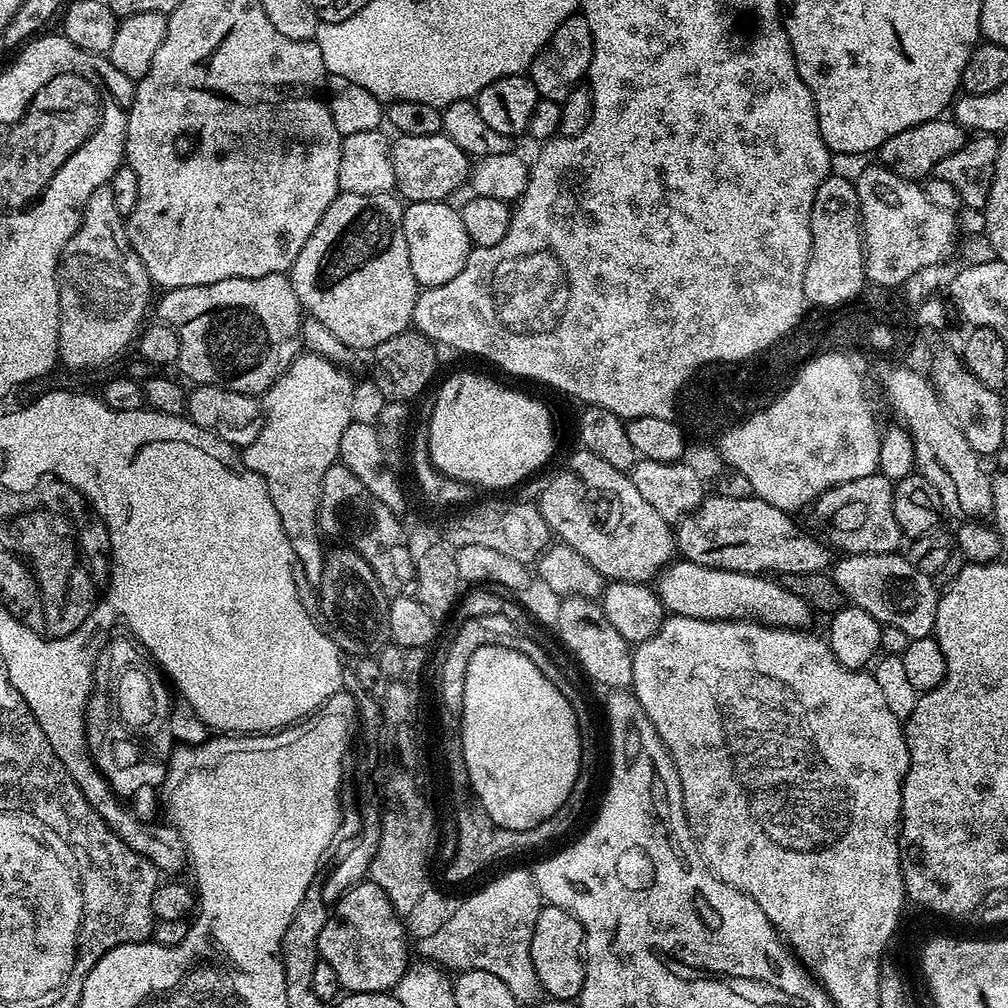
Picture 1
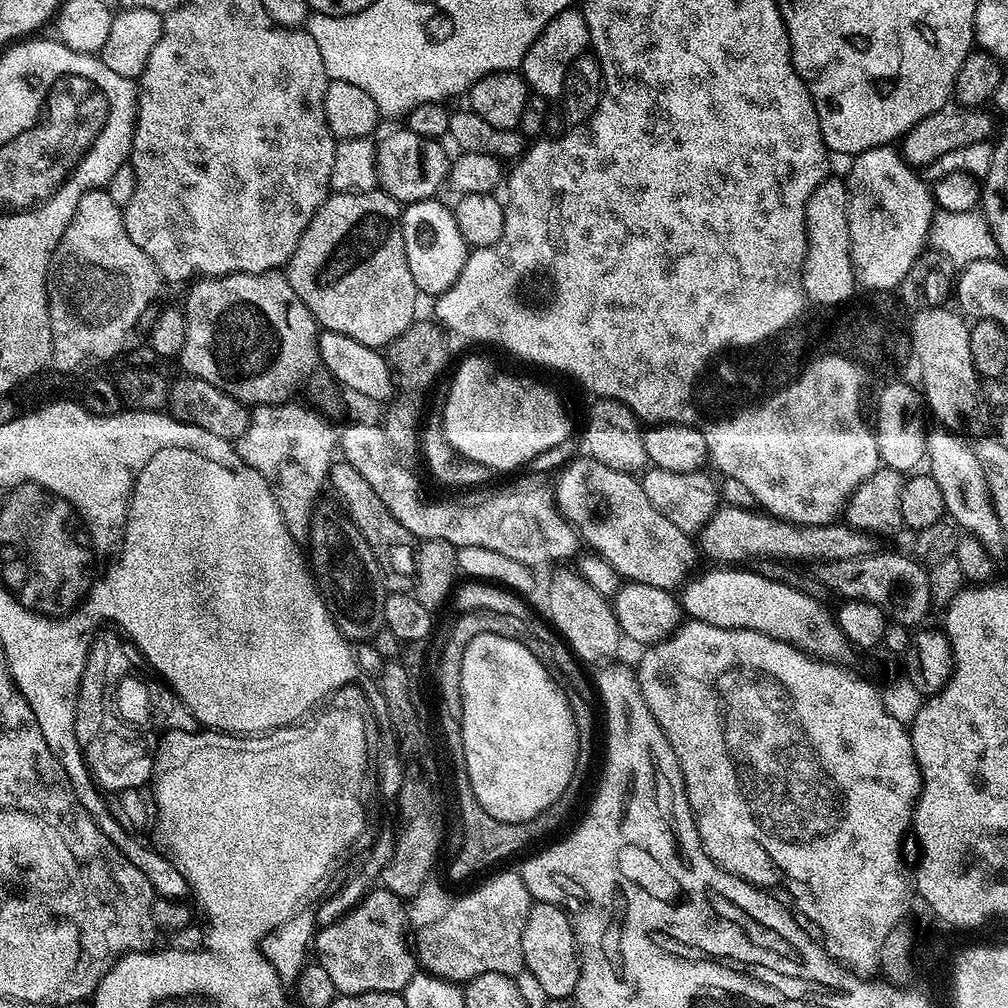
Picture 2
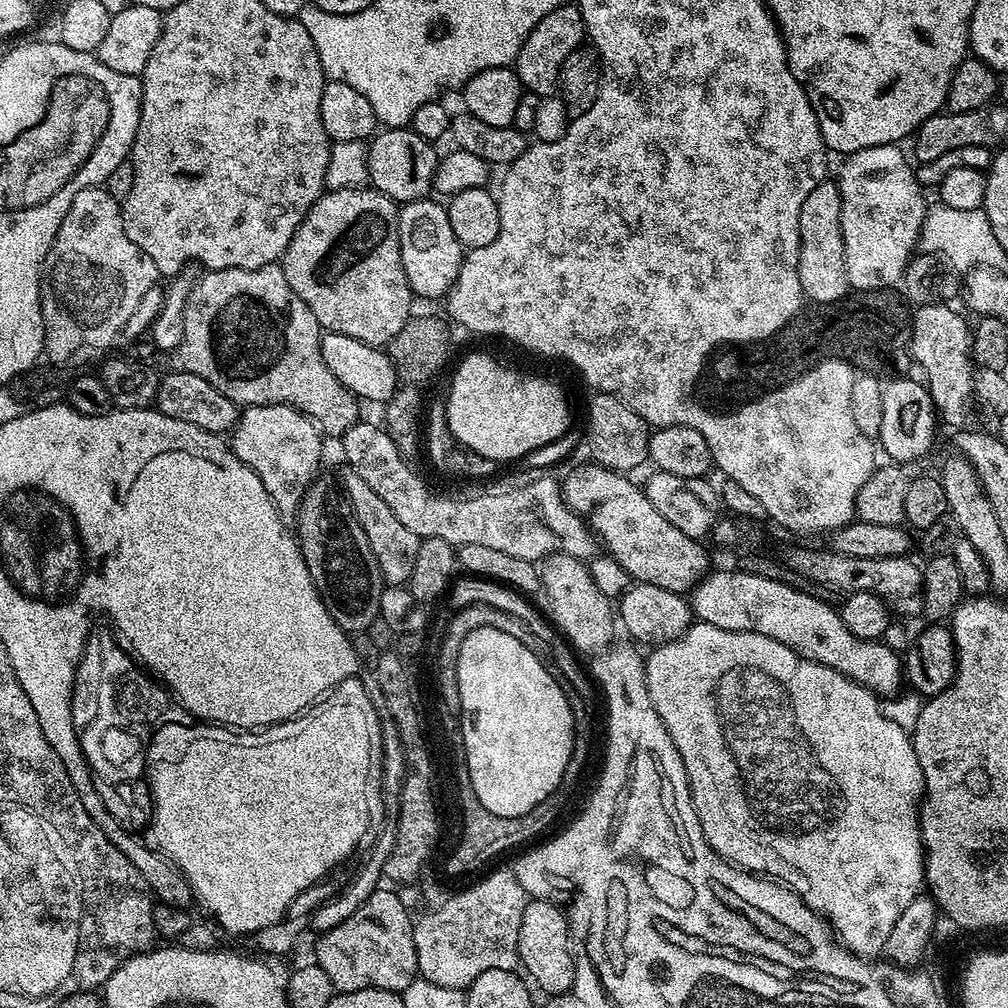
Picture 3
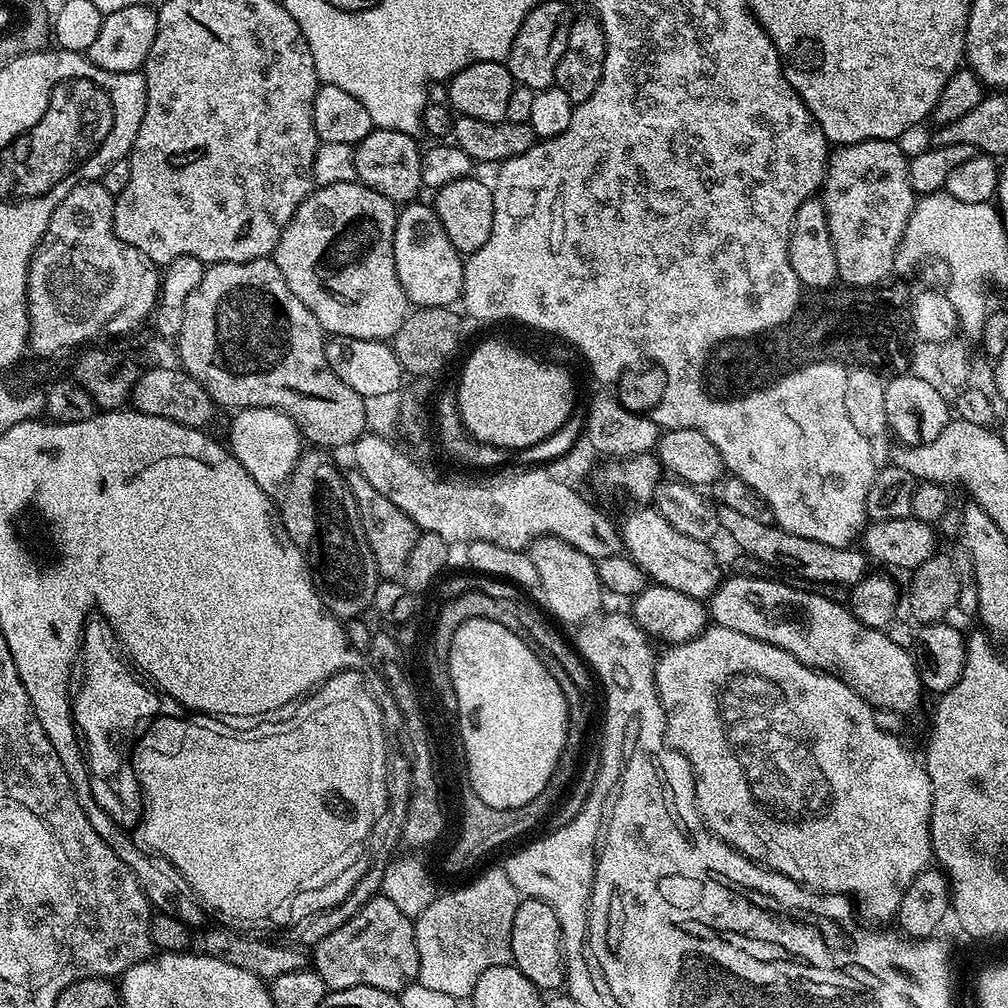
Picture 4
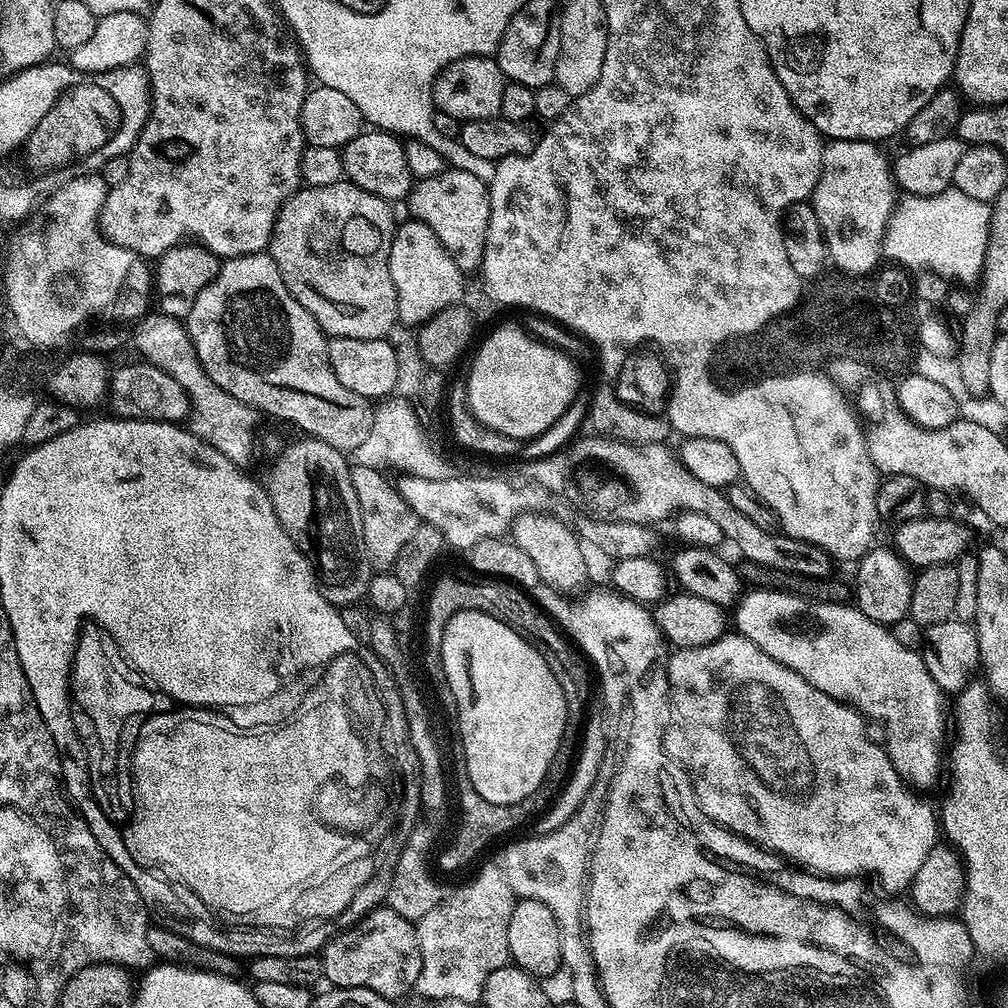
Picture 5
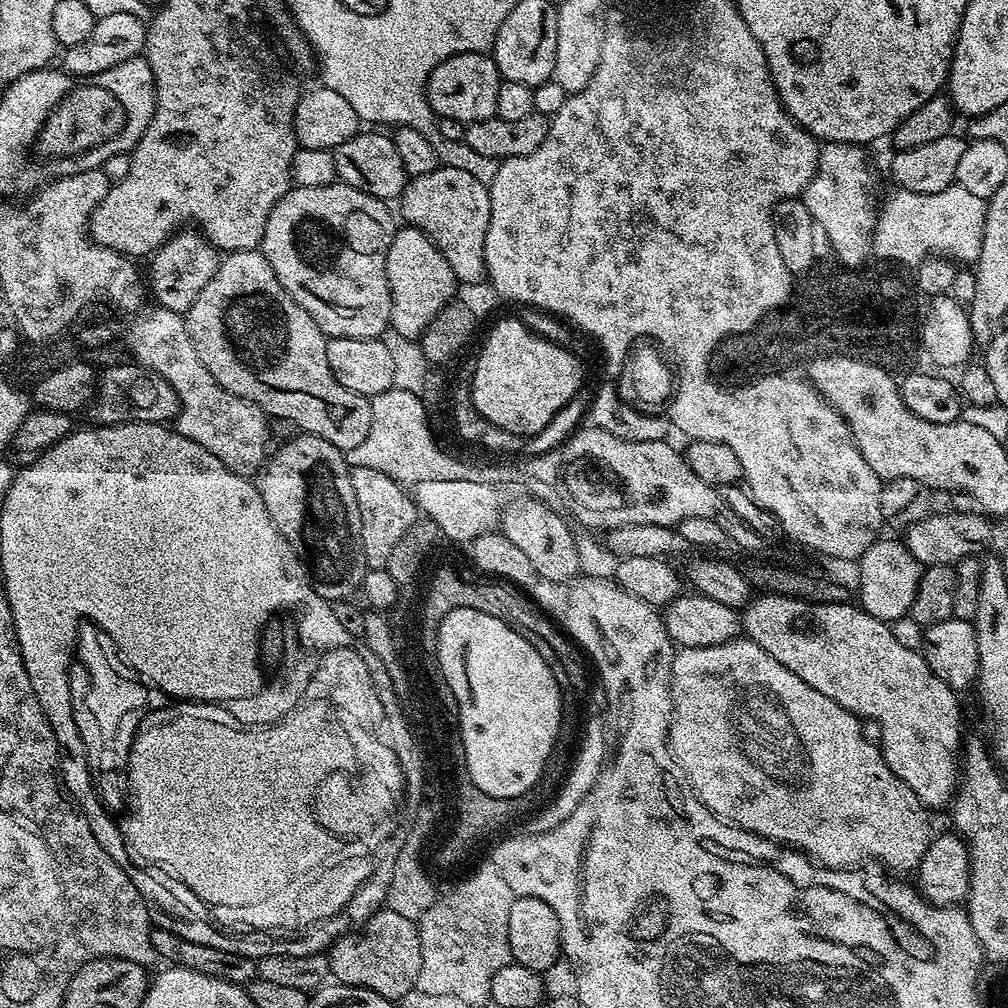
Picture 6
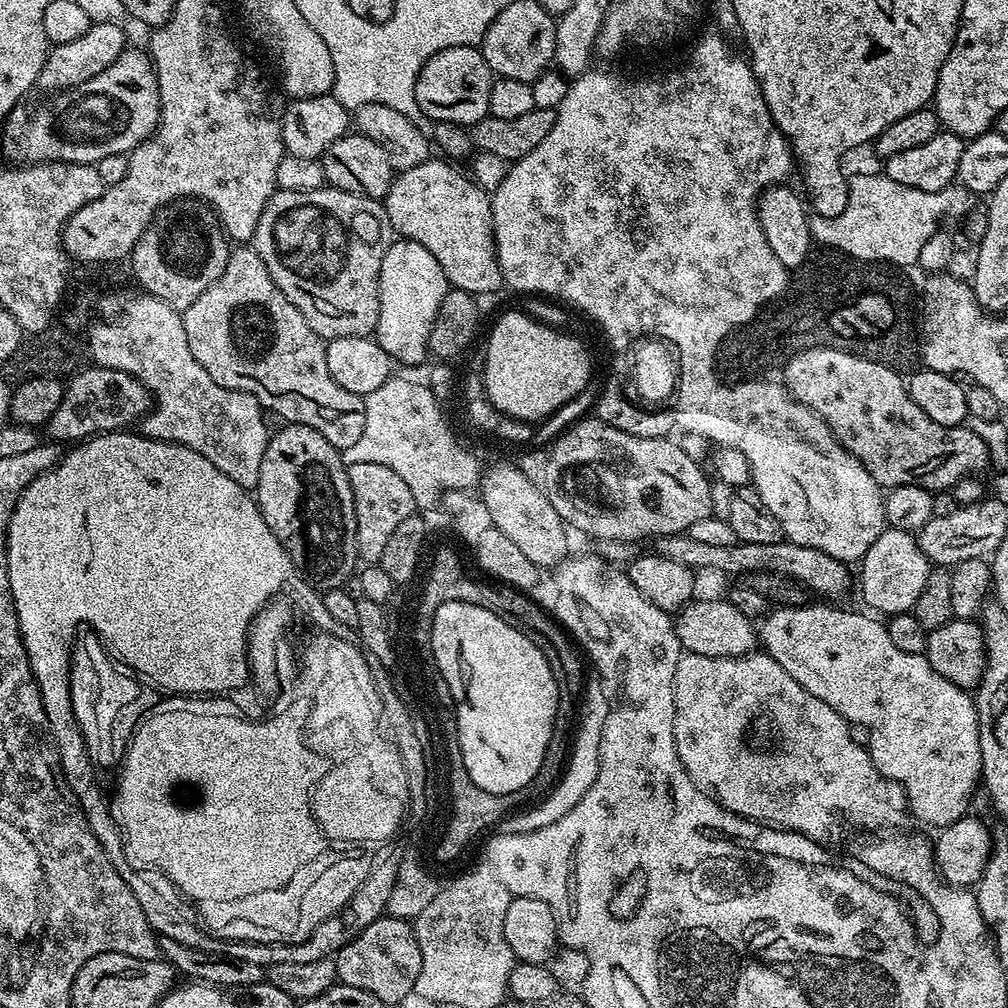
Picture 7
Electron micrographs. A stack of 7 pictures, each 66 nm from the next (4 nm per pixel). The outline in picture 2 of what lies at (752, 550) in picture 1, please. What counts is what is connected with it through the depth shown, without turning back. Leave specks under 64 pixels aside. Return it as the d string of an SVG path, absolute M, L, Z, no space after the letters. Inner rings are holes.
M721 506L716 513L704 523L698 533L698 548L704 552L715 563L720 566L740 566L743 560L778 560L781 562L800 562L805 560L808 564L819 566L830 562L842 562L842 558L858 558L869 555L873 551L873 537L865 532L858 531L844 522L833 522L831 524L791 524L789 520L779 520L776 516L769 516L763 510L752 508L733 508Z

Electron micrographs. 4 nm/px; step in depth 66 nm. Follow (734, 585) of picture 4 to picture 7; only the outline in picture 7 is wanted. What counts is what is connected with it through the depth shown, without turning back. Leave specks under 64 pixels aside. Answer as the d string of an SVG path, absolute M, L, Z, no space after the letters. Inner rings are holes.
M828 602L812 603L805 603L799 608L773 607L758 624L758 640L763 651L767 652L770 658L774 658L774 662L778 662L778 666L782 666L786 670L786 674L790 674L790 678L794 678L794 682L798 682L798 686L810 690L810 694L814 694L814 698L822 698L822 702L826 702L826 706L838 710L838 714L842 714L842 718L847 720L849 725L861 724L868 731L866 747L872 756L874 766L887 780L893 780L902 786L902 790L908 796L911 815L915 819L917 816L918 819L933 824L936 830L944 829L948 824L958 822L969 811L968 803L971 802L976 788L978 792L983 773L980 723L976 713L975 699L965 689L954 686L954 682L946 682L946 678L942 678L942 674L938 674L938 670L934 670L934 666L930 666L927 655L906 654L906 650L898 650L898 646L894 646L894 642L890 642L887 627L875 615L863 616L860 612L847 612L844 608L832 608L836 606Z

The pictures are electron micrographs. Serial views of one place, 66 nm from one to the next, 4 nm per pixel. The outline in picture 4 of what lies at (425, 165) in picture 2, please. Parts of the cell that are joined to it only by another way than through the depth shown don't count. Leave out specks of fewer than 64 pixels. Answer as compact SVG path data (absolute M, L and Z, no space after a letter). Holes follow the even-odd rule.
M373 127L366 138L355 145L354 166L356 180L370 190L382 194L397 206L415 201L422 192L422 148L416 145L416 136L407 136L398 130Z

